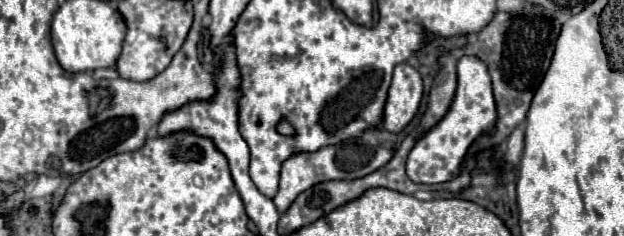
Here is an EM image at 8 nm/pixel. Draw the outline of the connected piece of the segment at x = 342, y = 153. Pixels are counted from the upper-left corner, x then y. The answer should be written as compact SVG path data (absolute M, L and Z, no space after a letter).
M344 141L340 145L330 145L324 147L316 153L300 153L290 157L284 165L282 165L282 173L280 173L280 191L274 197L276 209L280 213L286 213L286 209L290 209L290 205L294 203L294 197L298 197L298 193L304 193L306 189L322 183L322 181L332 181L332 179L358 179L364 175L374 173L376 169L380 169L382 165L386 165L390 161L392 153L384 147L370 147L364 141Z

